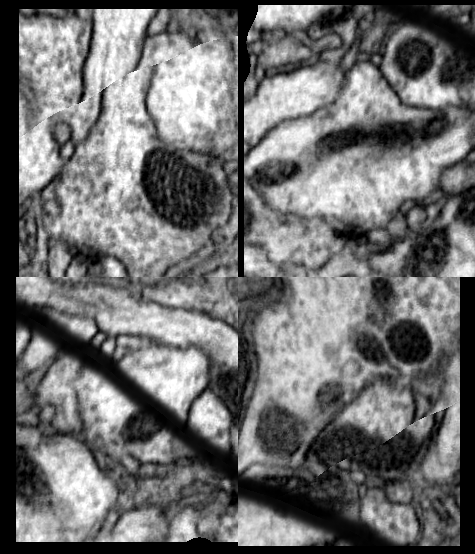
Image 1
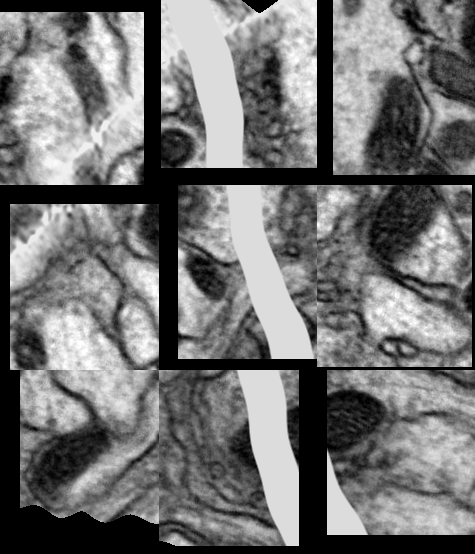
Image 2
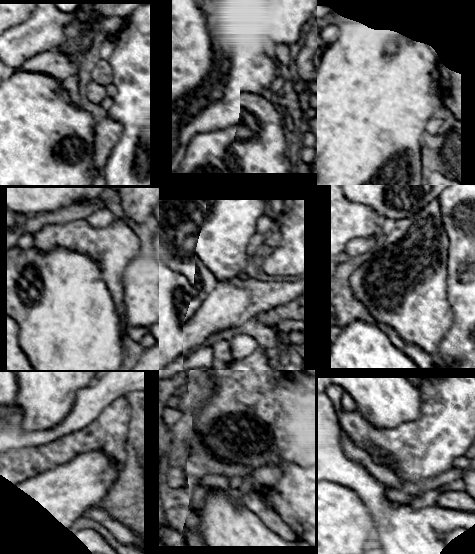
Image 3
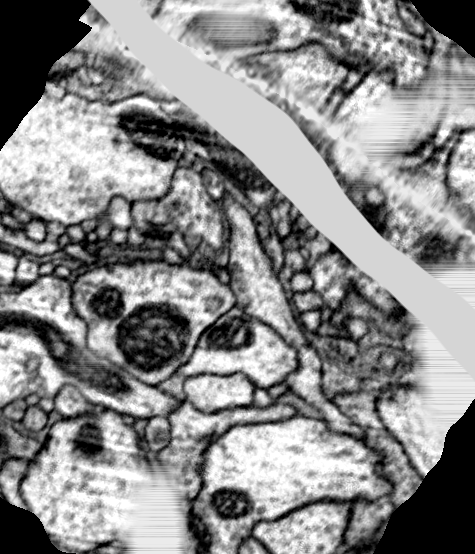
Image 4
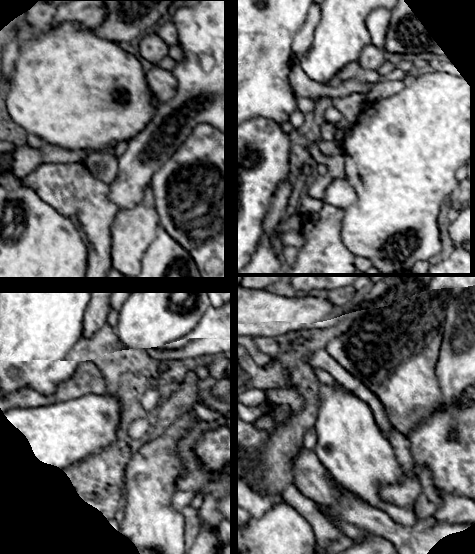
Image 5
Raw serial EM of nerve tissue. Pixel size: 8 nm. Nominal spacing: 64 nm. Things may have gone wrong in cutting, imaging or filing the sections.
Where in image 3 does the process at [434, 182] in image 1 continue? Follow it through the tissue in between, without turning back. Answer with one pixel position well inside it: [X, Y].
[197, 74]

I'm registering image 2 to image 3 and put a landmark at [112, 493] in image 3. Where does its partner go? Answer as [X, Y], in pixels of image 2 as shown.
[183, 490]

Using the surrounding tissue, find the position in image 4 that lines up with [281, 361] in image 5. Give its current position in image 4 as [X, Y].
[298, 242]

